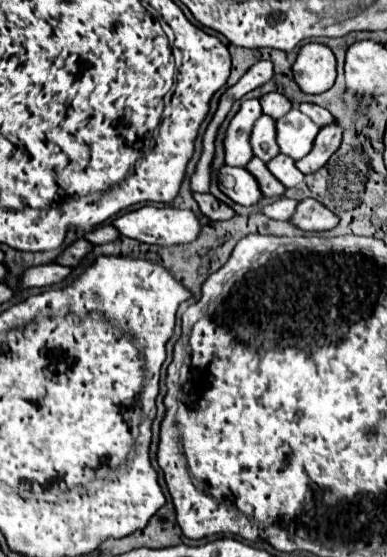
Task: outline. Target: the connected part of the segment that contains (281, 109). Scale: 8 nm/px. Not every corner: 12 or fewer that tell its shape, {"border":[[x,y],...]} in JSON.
{"border":[[282,93],[262,95],[262,113],[280,119],[292,109]]}

